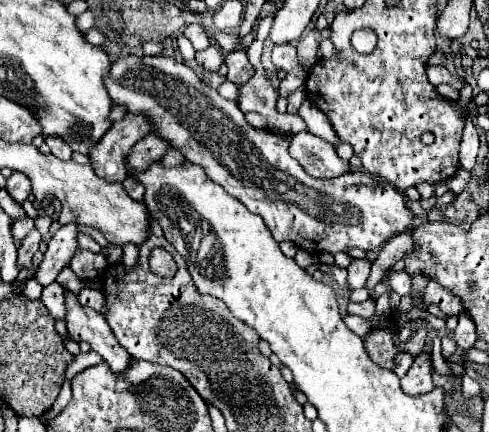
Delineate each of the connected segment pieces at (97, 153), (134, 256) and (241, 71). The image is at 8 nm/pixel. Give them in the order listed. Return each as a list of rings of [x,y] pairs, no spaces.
[[[126,114],[104,138],[92,146],[90,160],[100,178],[106,182],[124,182],[128,178],[124,158],[130,148],[152,130],[152,120],[138,114]]]
[[[129,243],[129,249],[125,247],[123,251],[121,263],[129,267],[135,266],[139,256],[138,248],[134,244]]]
[[[242,50],[228,54],[224,62],[226,62],[226,66],[228,66],[228,76],[226,76],[226,78],[228,78],[230,82],[238,84],[238,86],[246,84],[246,82],[252,78],[252,74],[254,74],[254,66],[250,64],[246,52],[242,52]]]

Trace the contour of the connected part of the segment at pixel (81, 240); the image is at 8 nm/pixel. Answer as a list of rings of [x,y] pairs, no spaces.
[[[80,232],[80,236],[78,236],[78,248],[80,250],[92,250],[92,252],[100,252],[100,244],[92,238],[92,236],[88,236],[88,234],[82,234]]]

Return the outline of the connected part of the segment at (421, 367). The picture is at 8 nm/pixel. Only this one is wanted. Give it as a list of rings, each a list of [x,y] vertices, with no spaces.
[[[420,354],[412,368],[406,372],[406,376],[400,380],[400,386],[406,394],[426,394],[434,390],[434,380],[432,380],[434,368],[432,368],[432,356],[430,354]]]

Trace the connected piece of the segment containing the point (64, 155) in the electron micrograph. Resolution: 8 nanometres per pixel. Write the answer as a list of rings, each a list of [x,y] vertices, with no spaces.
[[[50,136],[50,138],[46,138],[46,144],[50,146],[50,152],[52,152],[56,158],[60,158],[60,160],[64,160],[64,162],[72,158],[72,148],[70,148],[62,138]]]

